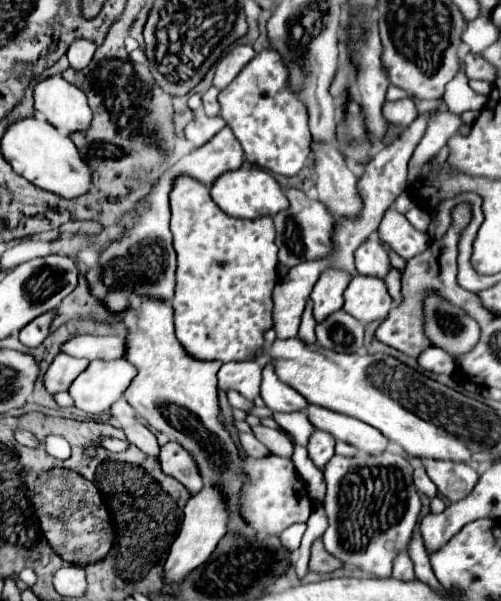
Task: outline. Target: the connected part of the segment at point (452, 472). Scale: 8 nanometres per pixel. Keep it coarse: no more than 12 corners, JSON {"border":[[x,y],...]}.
{"border":[[419,459],[439,495],[467,497],[479,475],[465,463]]}

